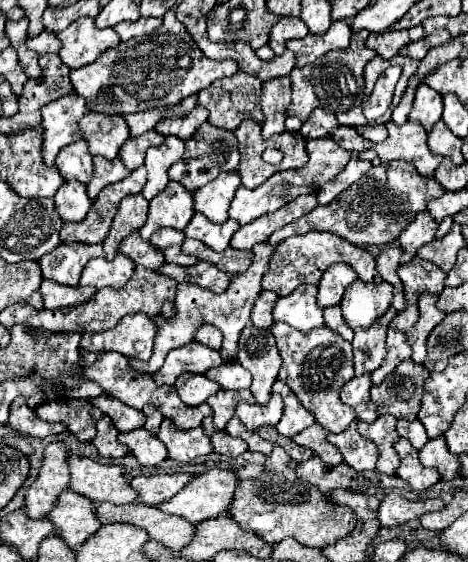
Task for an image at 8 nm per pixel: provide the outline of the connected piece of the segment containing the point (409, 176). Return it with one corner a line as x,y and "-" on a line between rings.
380,163
372,167
360,181
352,183
342,195
332,199
328,205
318,205
314,211
302,219
288,223
270,235
270,243
276,245
292,235
304,235
310,231
328,231
348,239
352,245
386,245
398,239
400,231
414,219
414,215
426,211
428,201
438,199
444,187
436,183
434,177
422,177
410,163

